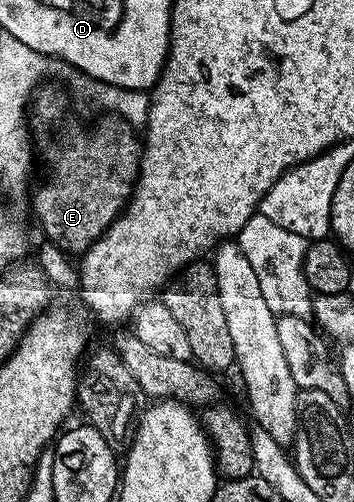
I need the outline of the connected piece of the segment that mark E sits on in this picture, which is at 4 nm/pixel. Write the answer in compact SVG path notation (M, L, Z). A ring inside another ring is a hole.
M43 85L36 90L33 102L29 107L29 135L33 140L36 152L43 154L43 163L47 166L47 176L43 184L35 191L31 203L35 206L35 215L39 218L42 234L51 240L60 251L66 253L82 253L88 251L113 225L117 216L123 214L131 195L135 191L135 183L139 179L139 157L141 139L136 128L114 113L104 114L88 131L75 127L71 120L71 111L67 108L66 90L58 91L55 87Z

